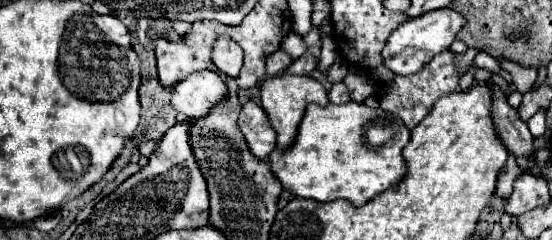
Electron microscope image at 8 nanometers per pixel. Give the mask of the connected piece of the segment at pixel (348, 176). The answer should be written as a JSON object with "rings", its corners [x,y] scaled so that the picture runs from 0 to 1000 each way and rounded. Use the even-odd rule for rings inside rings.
{"rings":[[[643,421],[621,438],[596,429],[589,446],[556,438],[531,604],[520,621],[502,613],[487,646],[487,679],[513,788],[534,821],[567,829],[574,846],[625,829],[643,863],[654,863],[683,804],[708,788],[726,754],[734,721],[726,629],[741,579],[745,546],[694,454],[672,454]],[[676,521],[687,521],[697,546],[683,579],[672,579],[665,554]]]}

